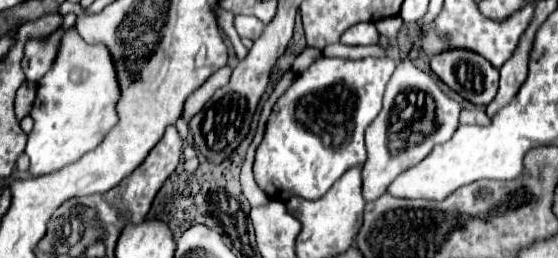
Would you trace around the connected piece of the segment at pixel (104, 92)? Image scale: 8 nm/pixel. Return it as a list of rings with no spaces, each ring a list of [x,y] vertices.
[[[68,29],[60,39],[50,71],[38,81],[36,101],[30,111],[34,127],[28,133],[24,149],[30,157],[30,173],[40,177],[58,171],[98,147],[106,133],[118,123],[118,101],[120,85],[110,49],[100,43],[90,45],[76,29]]]

